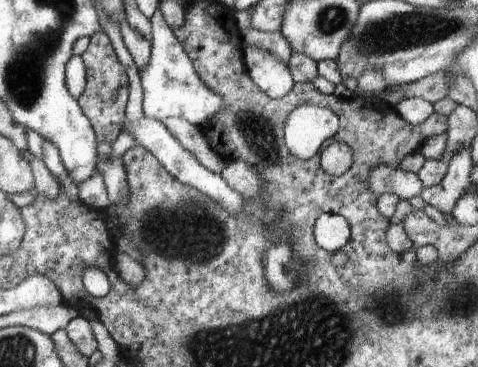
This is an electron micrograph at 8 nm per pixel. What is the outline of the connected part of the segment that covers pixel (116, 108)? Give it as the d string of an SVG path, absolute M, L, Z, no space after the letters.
M98 32L90 37L88 50L81 55L86 70L84 92L77 98L78 104L92 125L98 144L98 160L102 162L112 154L112 144L124 126L126 102L128 100L128 76L124 66L120 64L110 38Z

